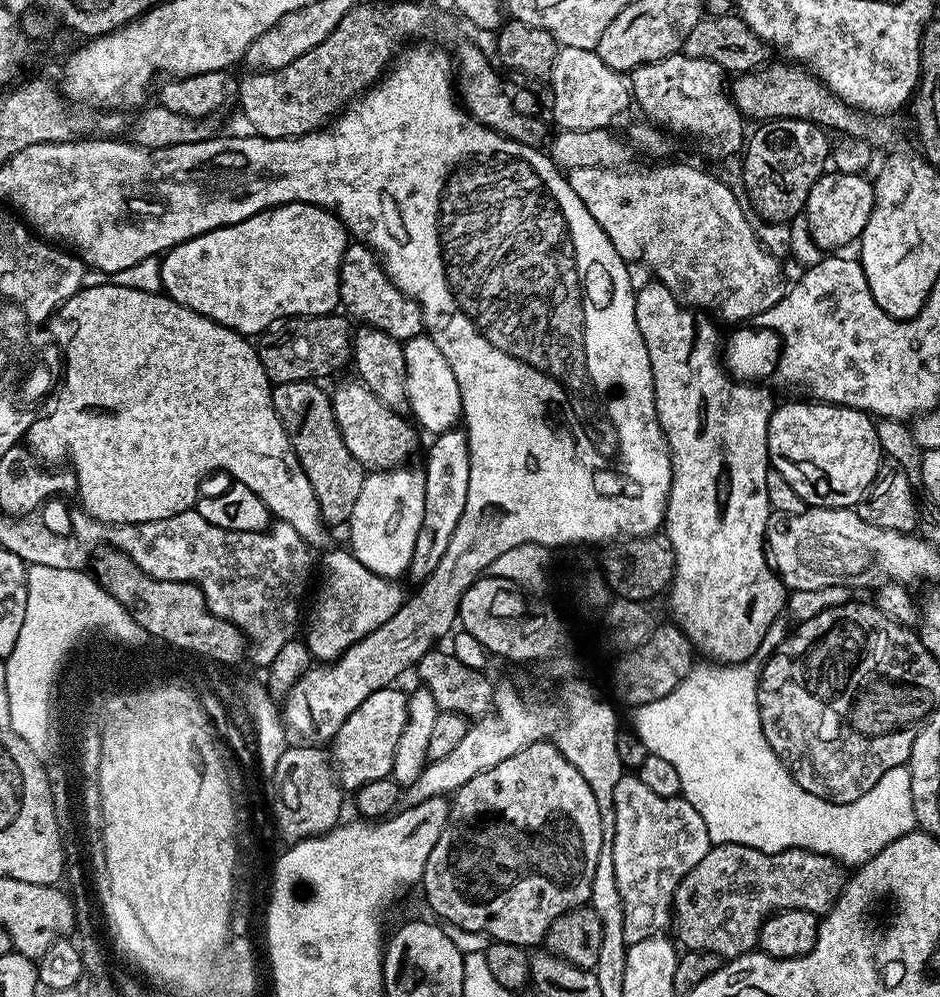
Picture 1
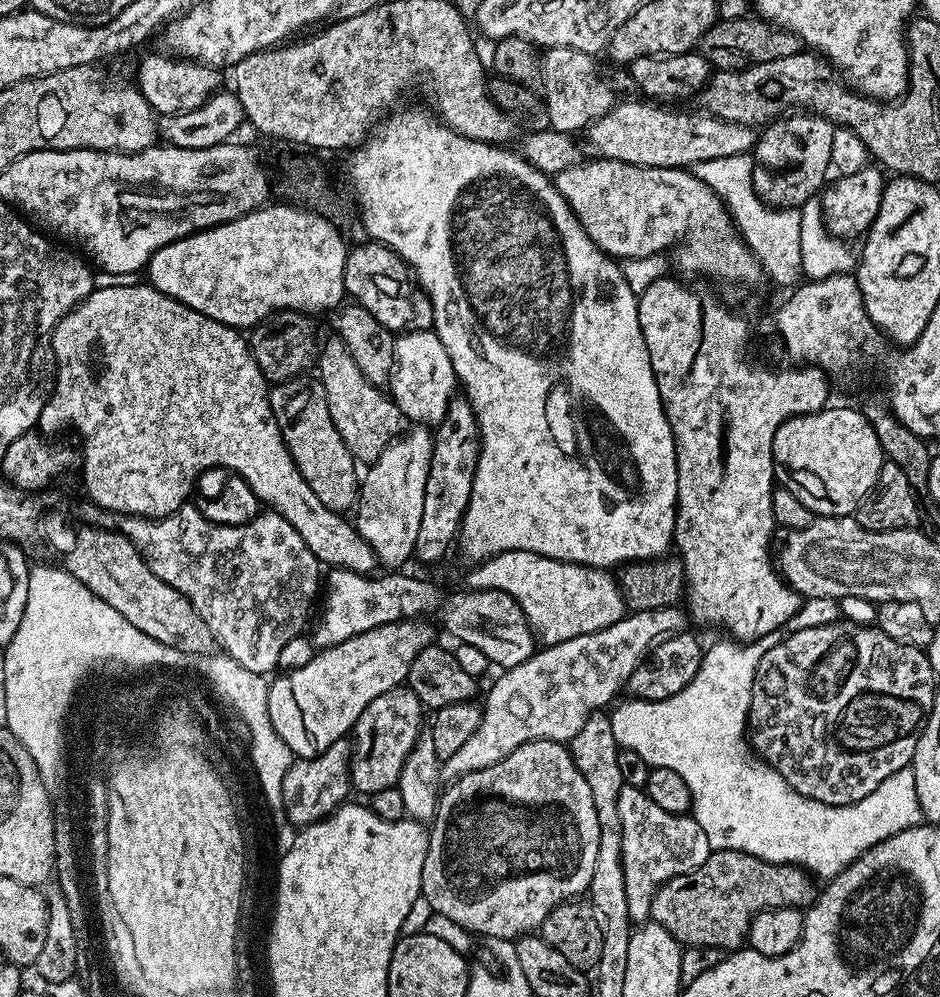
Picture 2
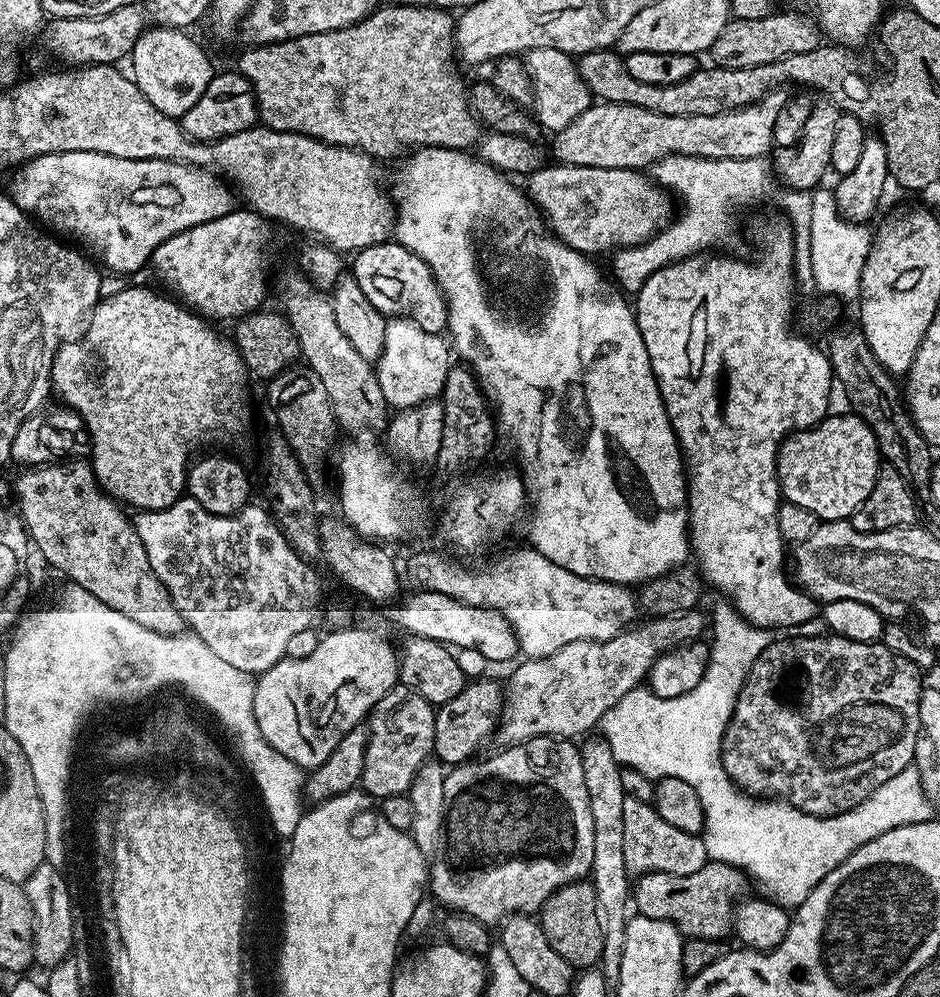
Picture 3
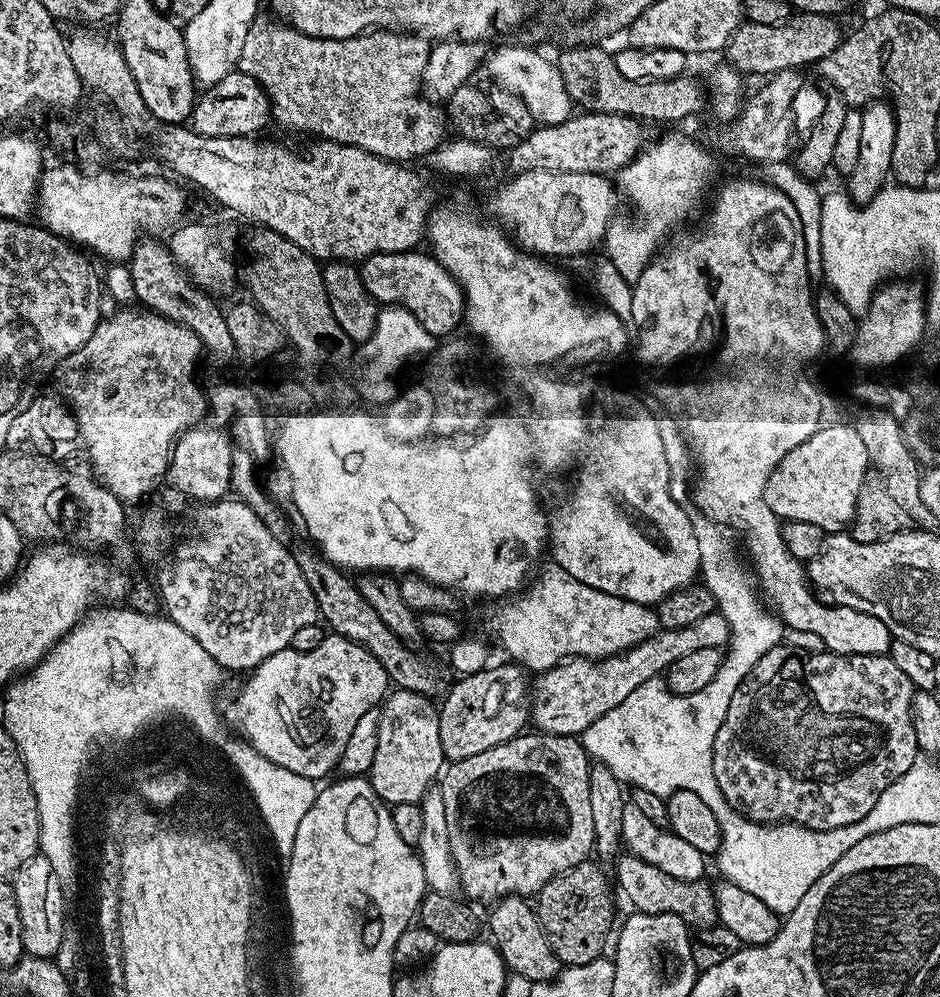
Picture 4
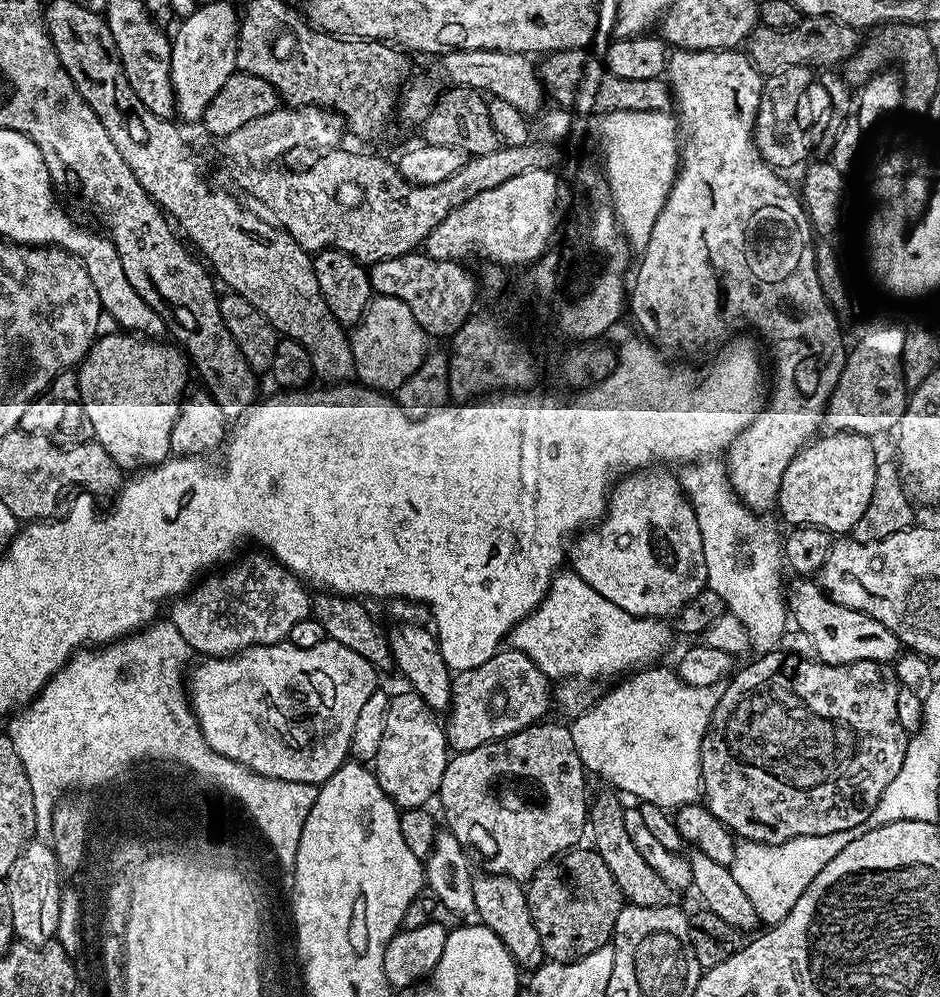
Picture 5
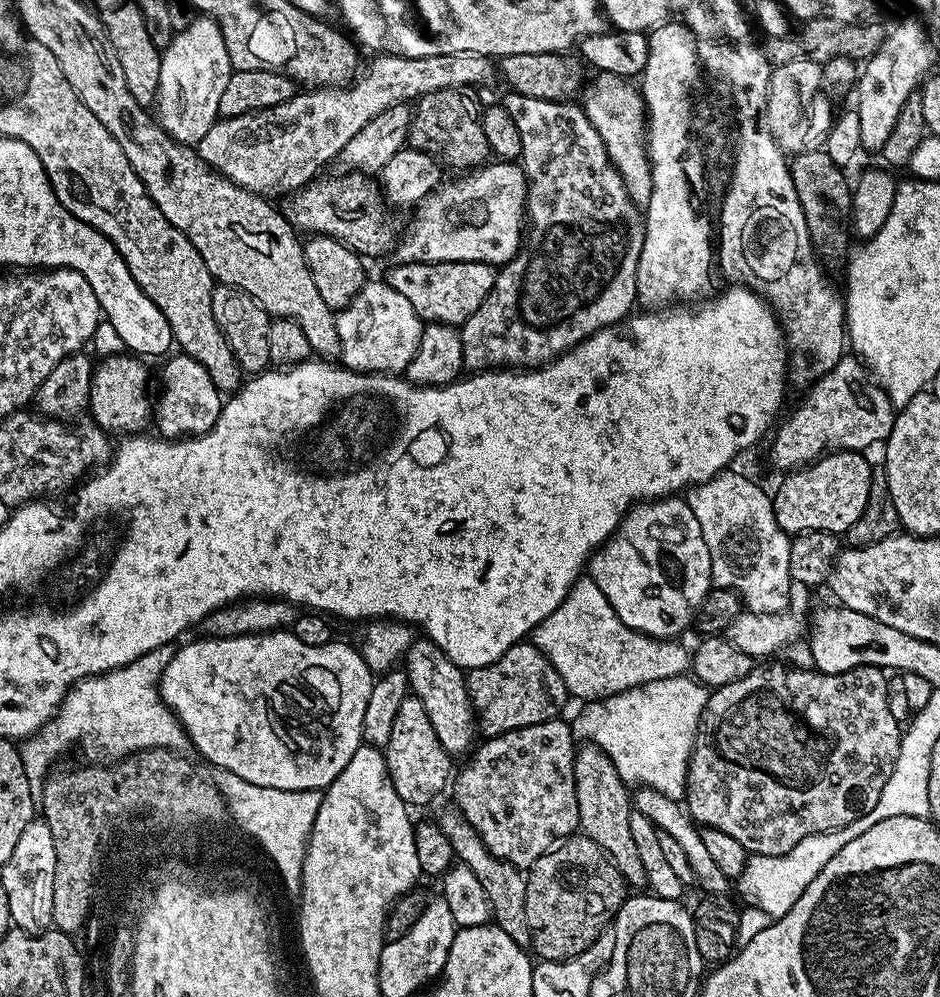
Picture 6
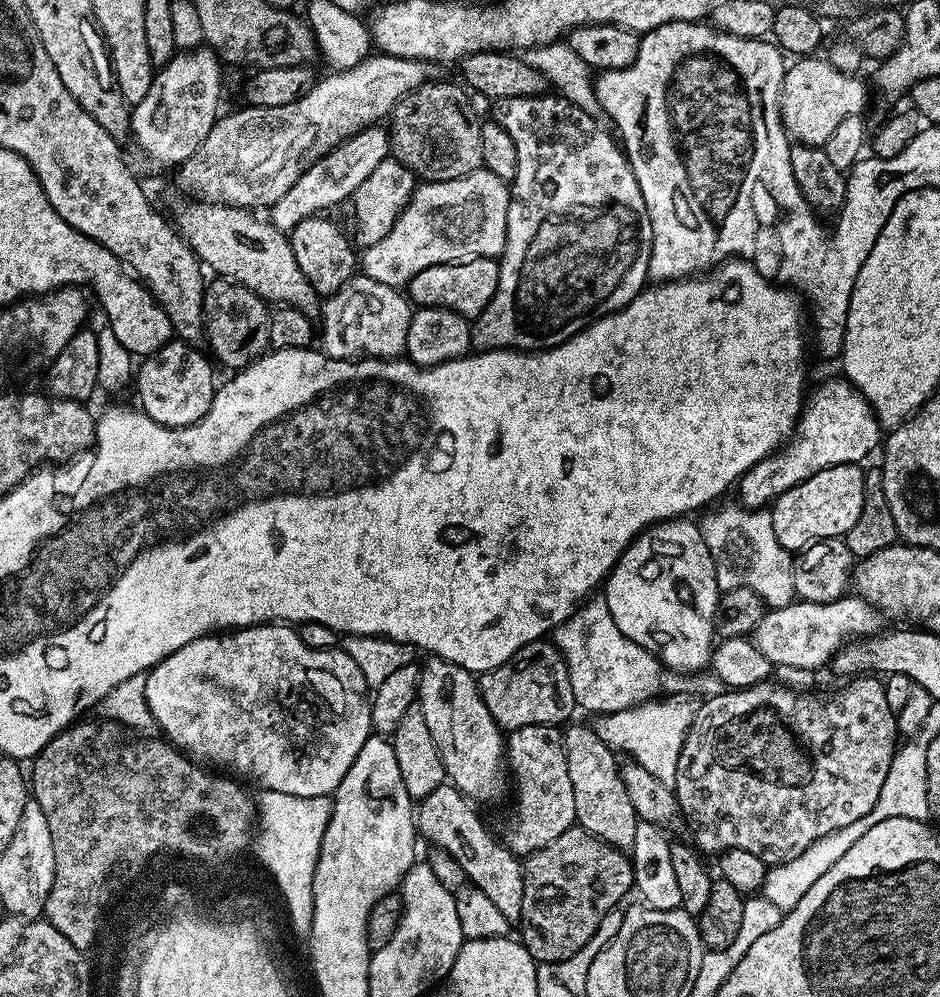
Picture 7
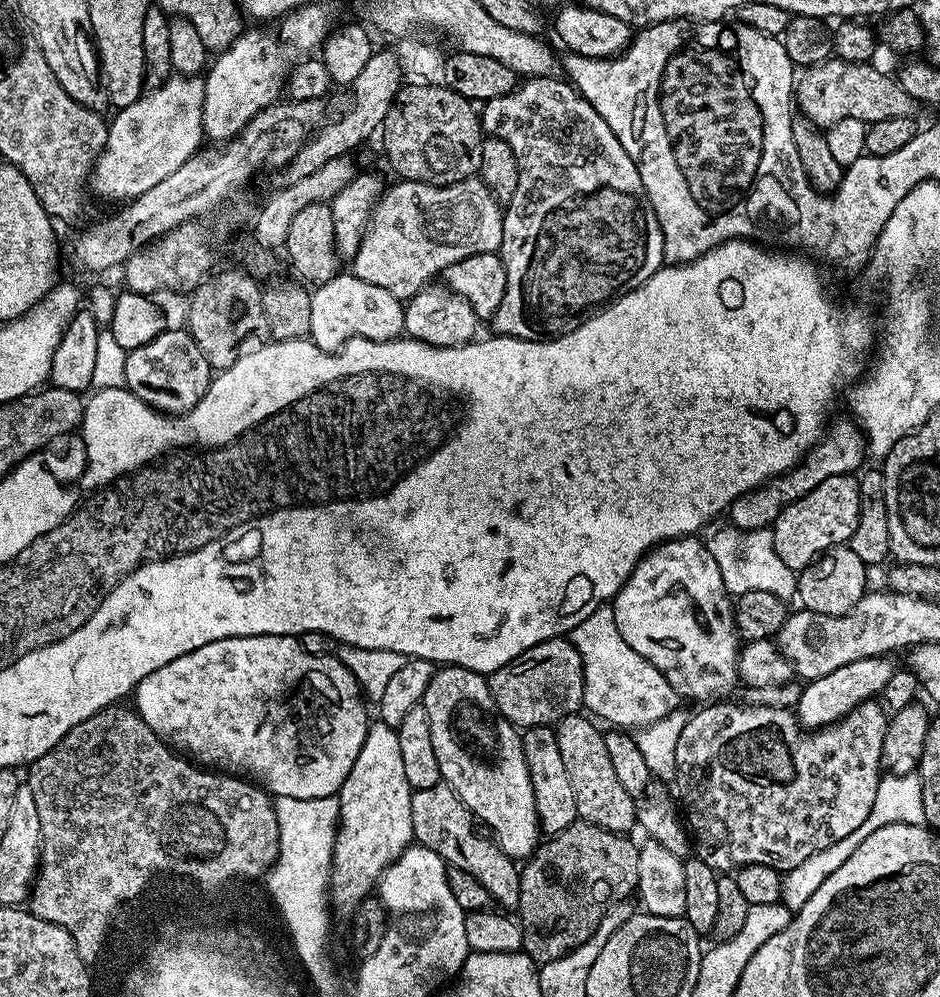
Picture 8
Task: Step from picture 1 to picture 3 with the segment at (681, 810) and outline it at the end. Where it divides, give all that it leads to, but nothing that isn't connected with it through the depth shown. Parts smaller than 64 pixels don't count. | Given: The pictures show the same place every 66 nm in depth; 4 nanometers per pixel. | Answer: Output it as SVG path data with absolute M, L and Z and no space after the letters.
M625 796L622 818L626 837L626 866L629 873L665 872L675 876L689 876L694 874L694 870L702 870L702 866L708 863L708 851L703 839L695 832L670 826L670 822L658 815L652 804Z

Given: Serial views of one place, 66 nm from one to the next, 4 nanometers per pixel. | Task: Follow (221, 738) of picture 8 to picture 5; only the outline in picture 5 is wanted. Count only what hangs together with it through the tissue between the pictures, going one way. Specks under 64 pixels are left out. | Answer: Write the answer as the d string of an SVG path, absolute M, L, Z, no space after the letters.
M327 638L318 646L310 646L310 650L302 650L287 642L254 645L237 655L204 658L200 662L201 664L192 672L190 703L192 712L196 715L196 721L210 746L210 750L214 750L231 760L237 760L240 764L248 765L259 776L269 776L275 780L285 780L286 782L302 782L303 784L319 786L346 763L352 747L354 722L358 722L358 713L362 711L362 705L366 703L366 698L370 698L370 694L377 691L378 688L378 684L376 684L377 669L373 668L370 662L366 662L366 658L362 658L362 654L354 654L354 650Z

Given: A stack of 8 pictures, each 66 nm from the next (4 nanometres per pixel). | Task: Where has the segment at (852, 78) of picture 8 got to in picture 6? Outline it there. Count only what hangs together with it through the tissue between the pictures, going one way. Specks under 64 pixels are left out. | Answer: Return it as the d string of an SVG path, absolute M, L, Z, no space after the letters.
M813 60L786 62L777 64L772 69L763 123L780 151L789 157L817 151L817 141L815 144L814 141L808 140L808 111L812 108L812 99L819 94L823 84L824 69Z

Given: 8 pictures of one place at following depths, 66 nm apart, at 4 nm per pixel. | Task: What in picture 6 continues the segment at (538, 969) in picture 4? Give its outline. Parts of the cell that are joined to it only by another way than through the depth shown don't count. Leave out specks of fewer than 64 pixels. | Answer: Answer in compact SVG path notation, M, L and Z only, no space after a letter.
M455 810L444 812L438 817L438 823L442 834L450 838L450 846L455 859L466 865L470 870L474 870L474 878L482 884L482 890L486 892L486 898L490 900L492 907L492 920L497 928L506 930L510 938L521 946L531 945L530 930L526 926L526 876L521 869L515 868L512 864L507 864L505 860L500 860L482 842L480 835L466 822L466 818Z

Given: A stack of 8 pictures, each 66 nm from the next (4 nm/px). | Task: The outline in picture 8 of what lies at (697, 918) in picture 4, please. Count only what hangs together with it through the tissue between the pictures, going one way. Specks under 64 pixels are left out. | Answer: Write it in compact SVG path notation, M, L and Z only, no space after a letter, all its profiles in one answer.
M573 714L563 716L554 725L558 751L562 754L566 774L570 774L570 786L574 786L577 817L602 830L631 833L631 828L635 829L638 824L637 801L630 794L626 794L626 789L618 783L614 766L610 762L610 754L606 750L604 732L596 729L591 722L593 723L587 715Z

